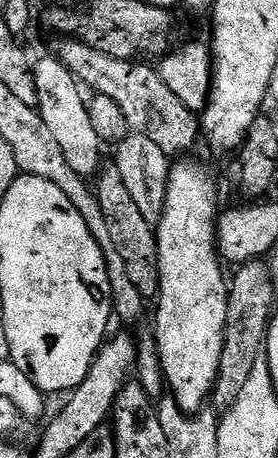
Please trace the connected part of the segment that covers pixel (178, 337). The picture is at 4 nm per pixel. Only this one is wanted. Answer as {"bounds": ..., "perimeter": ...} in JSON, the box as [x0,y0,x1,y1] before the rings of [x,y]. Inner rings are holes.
{"bounds":[154,158,229,414],"perimeter":[[[184,158],[171,165],[168,174],[166,206],[164,207],[164,213],[160,219],[160,223],[155,225],[158,262],[160,263],[160,291],[158,299],[154,304],[156,305],[156,329],[154,329],[154,335],[156,337],[156,345],[160,347],[160,357],[162,358],[162,366],[164,367],[164,383],[167,391],[170,393],[171,399],[175,400],[176,405],[182,411],[189,414],[196,414],[209,403],[212,390],[216,386],[216,379],[220,374],[222,350],[224,349],[224,331],[226,330],[226,324],[228,322],[229,281],[226,279],[226,272],[224,276],[225,265],[222,263],[222,257],[218,251],[218,217],[222,211],[222,205],[220,205],[220,196],[216,193],[216,180],[208,173],[206,165],[191,164],[188,160],[190,159]]]}

